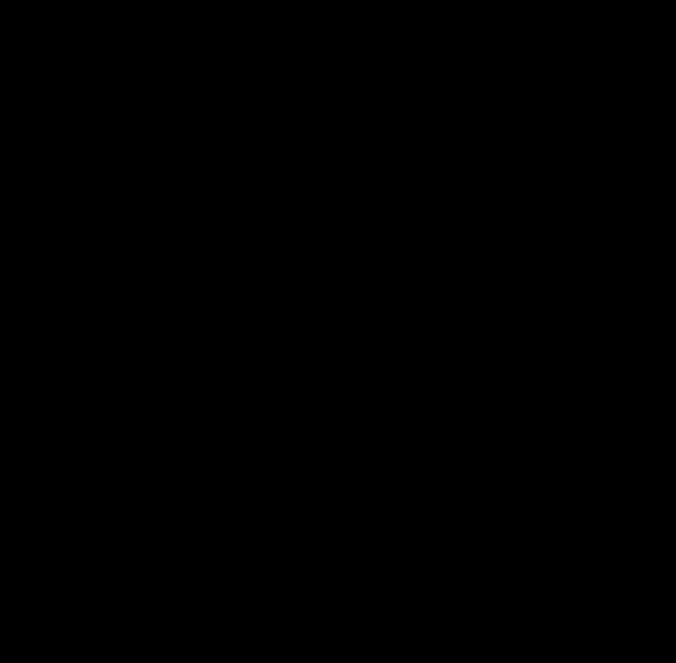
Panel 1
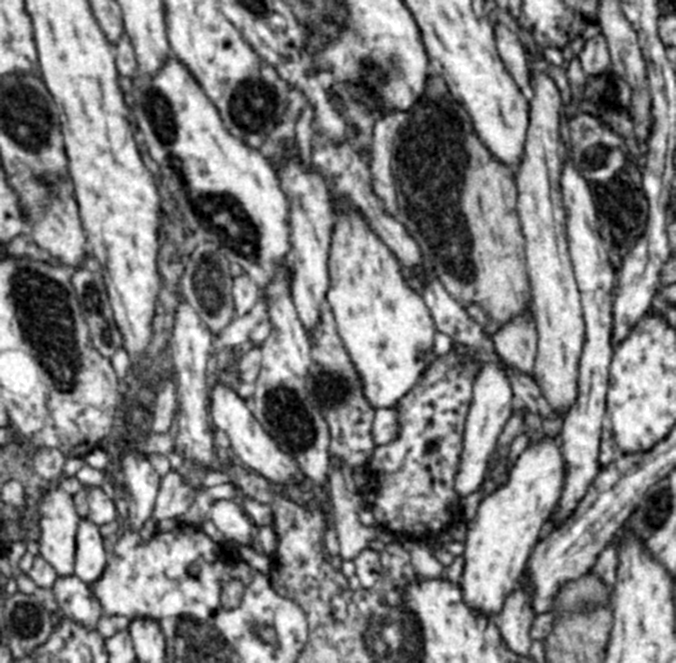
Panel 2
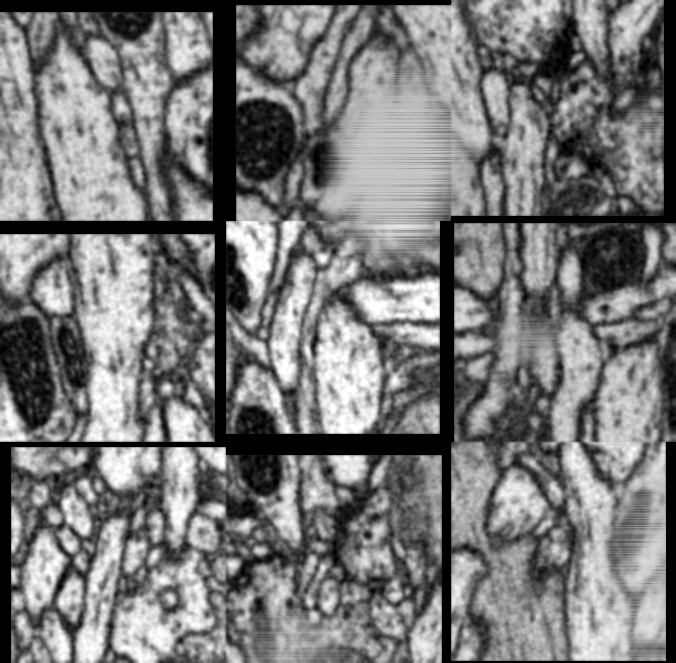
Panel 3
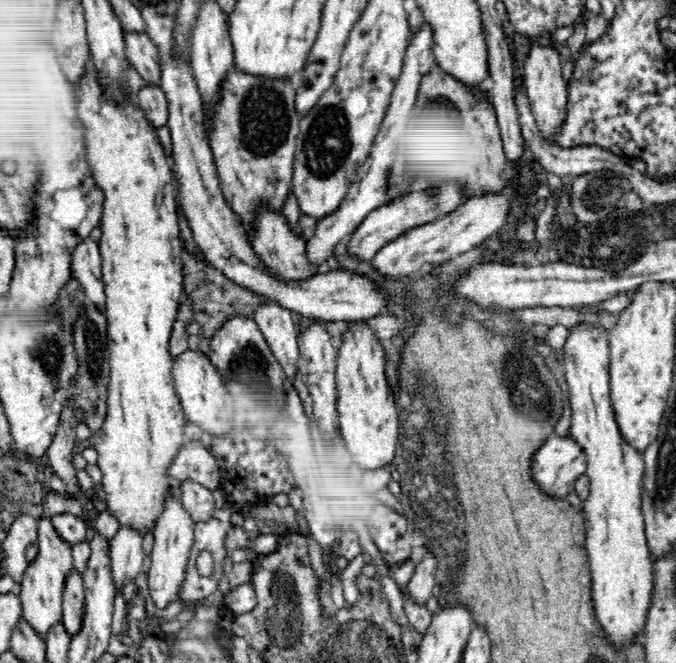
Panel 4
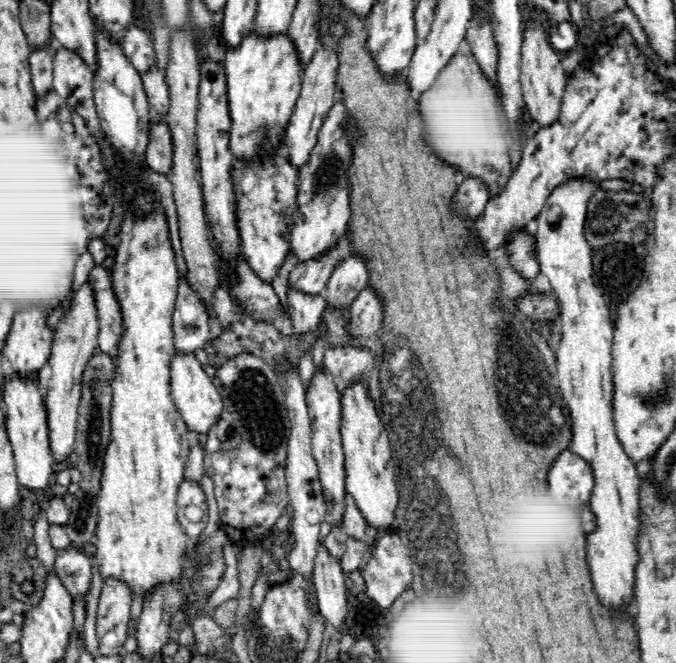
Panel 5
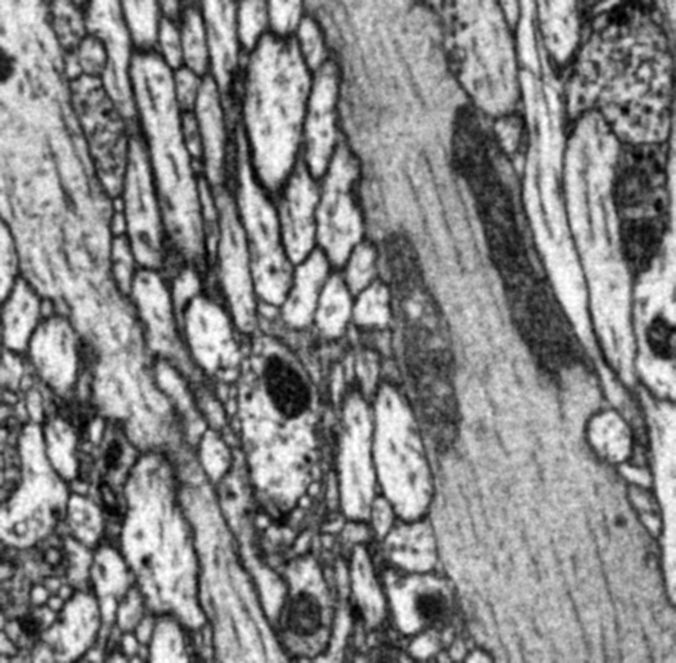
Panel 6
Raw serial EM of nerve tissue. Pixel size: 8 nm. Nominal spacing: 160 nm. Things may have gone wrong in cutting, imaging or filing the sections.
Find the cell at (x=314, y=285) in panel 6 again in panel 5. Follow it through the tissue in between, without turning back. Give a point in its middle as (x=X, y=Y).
(x=309, y=279)

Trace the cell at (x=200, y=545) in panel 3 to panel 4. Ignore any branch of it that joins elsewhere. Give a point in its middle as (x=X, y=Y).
(x=198, y=501)

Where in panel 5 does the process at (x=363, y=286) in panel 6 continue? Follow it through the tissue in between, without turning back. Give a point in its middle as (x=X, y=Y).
(x=351, y=276)

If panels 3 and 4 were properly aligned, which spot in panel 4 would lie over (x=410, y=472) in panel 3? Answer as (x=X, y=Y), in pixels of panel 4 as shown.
(x=431, y=442)

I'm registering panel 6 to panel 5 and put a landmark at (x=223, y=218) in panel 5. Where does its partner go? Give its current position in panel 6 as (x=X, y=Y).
(x=248, y=186)

